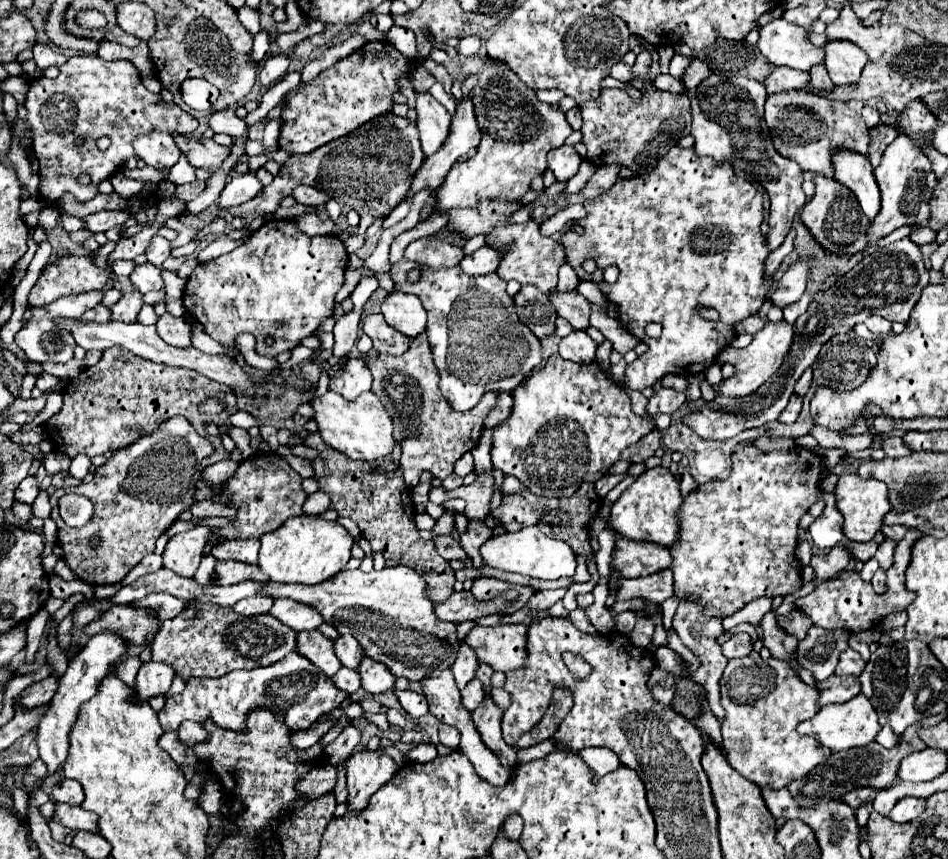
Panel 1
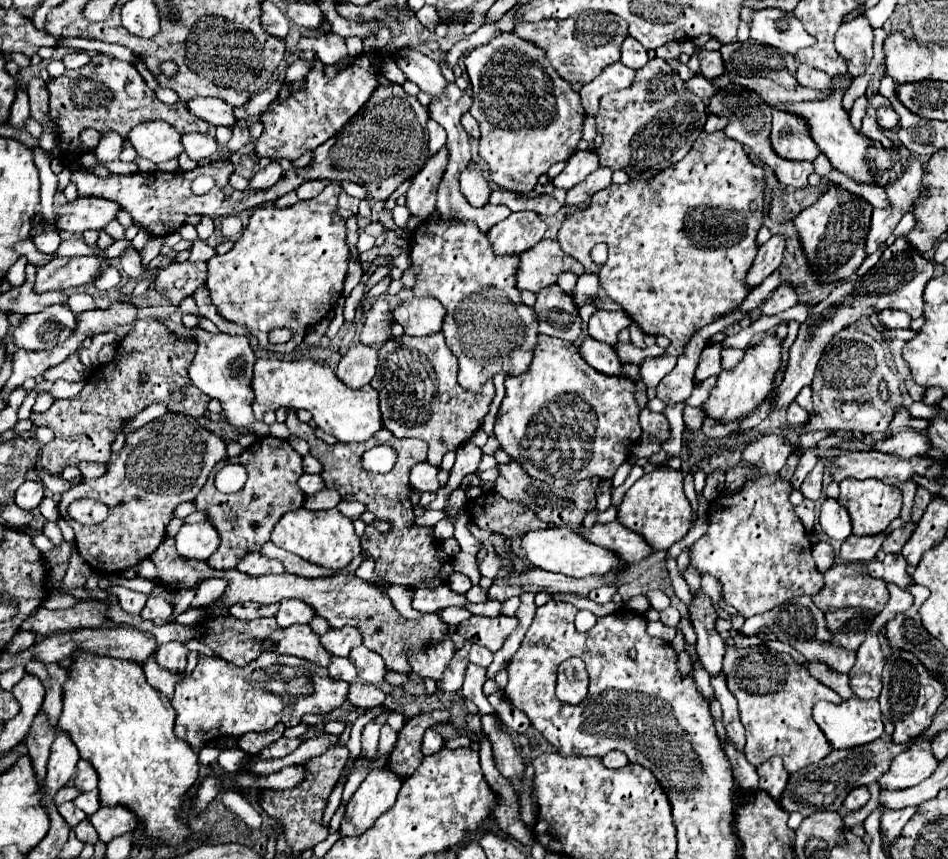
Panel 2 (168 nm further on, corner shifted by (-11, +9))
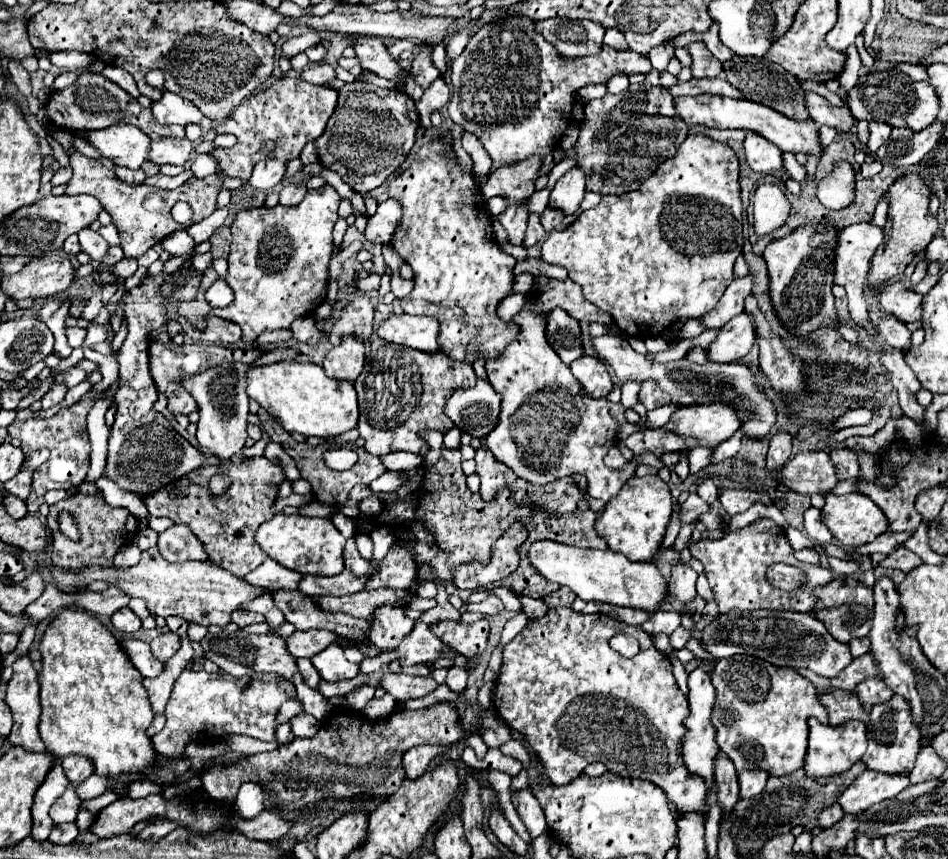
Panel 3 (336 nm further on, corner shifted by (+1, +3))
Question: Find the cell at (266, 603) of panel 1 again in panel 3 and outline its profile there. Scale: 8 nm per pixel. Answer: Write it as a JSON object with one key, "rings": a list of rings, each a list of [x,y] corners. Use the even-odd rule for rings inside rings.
{"rings":[[[234,610],[234,614],[232,614],[232,622],[234,622],[234,624],[238,624],[240,628],[246,628],[246,626],[250,626],[250,624],[264,622],[264,616],[262,616],[262,614],[254,614],[254,612]]]}

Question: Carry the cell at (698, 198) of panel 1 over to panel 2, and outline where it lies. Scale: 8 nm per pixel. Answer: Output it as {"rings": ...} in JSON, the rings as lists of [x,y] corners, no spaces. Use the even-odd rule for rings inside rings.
{"rings":[[[702,132],[702,136],[698,136],[698,140],[692,144],[690,152],[678,162],[672,164],[670,168],[662,170],[658,176],[654,176],[652,180],[628,180],[626,184],[610,184],[610,188],[604,188],[600,192],[596,192],[590,200],[590,206],[584,210],[578,210],[576,214],[572,214],[560,228],[558,232],[558,242],[560,248],[576,258],[586,272],[596,274],[600,278],[600,284],[604,286],[606,294],[616,300],[618,304],[622,304],[622,308],[626,310],[626,314],[638,322],[638,326],[644,332],[654,332],[654,334],[662,334],[670,340],[670,346],[664,350],[664,356],[680,356],[686,348],[686,344],[690,342],[690,338],[706,324],[714,322],[716,316],[720,316],[722,312],[730,312],[736,310],[744,298],[750,294],[750,286],[746,284],[746,274],[754,264],[754,258],[758,254],[758,242],[756,242],[756,234],[764,222],[764,188],[766,188],[766,180],[764,180],[764,170],[756,164],[750,162],[748,154],[744,152],[742,144],[738,144],[736,140],[726,138],[722,132],[714,132],[714,134],[706,134]],[[598,242],[606,242],[608,244],[608,260],[606,264],[598,266],[592,262],[590,258],[590,250],[594,244]]]}

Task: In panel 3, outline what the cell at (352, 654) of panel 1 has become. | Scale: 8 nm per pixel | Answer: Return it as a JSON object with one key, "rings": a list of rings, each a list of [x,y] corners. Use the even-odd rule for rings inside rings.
{"rings":[[[296,630],[292,636],[286,638],[286,650],[294,658],[312,658],[332,642],[338,642],[338,636],[326,630]]]}

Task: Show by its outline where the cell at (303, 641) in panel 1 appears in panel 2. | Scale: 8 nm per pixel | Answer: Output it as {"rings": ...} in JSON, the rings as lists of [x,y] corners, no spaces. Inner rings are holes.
{"rings":[[[292,624],[290,628],[282,628],[274,632],[272,650],[280,654],[292,654],[298,658],[306,658],[314,664],[330,664],[330,652],[320,644],[320,636],[308,624]]]}

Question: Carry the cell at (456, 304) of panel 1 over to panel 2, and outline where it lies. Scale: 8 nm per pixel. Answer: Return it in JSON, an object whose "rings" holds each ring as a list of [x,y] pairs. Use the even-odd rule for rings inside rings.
{"rings":[[[424,222],[412,236],[412,252],[410,252],[410,268],[416,274],[416,284],[414,284],[414,294],[416,296],[434,296],[438,298],[444,308],[446,308],[446,316],[444,316],[444,324],[442,324],[442,334],[446,338],[446,346],[452,350],[452,354],[458,358],[458,384],[468,390],[468,392],[480,392],[484,382],[494,378],[494,374],[502,372],[506,376],[520,376],[522,372],[526,372],[526,368],[530,366],[530,360],[534,358],[534,348],[538,342],[538,318],[532,306],[526,306],[520,300],[520,290],[516,288],[516,268],[518,268],[518,256],[494,256],[494,252],[490,252],[490,242],[486,240],[486,234],[482,234],[474,222]]]}

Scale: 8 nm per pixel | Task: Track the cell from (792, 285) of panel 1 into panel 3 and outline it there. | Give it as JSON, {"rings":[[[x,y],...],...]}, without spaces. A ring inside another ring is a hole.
{"rings":[[[740,314],[732,318],[712,344],[706,348],[706,356],[710,362],[736,362],[744,358],[754,344],[754,320],[748,314]]]}

